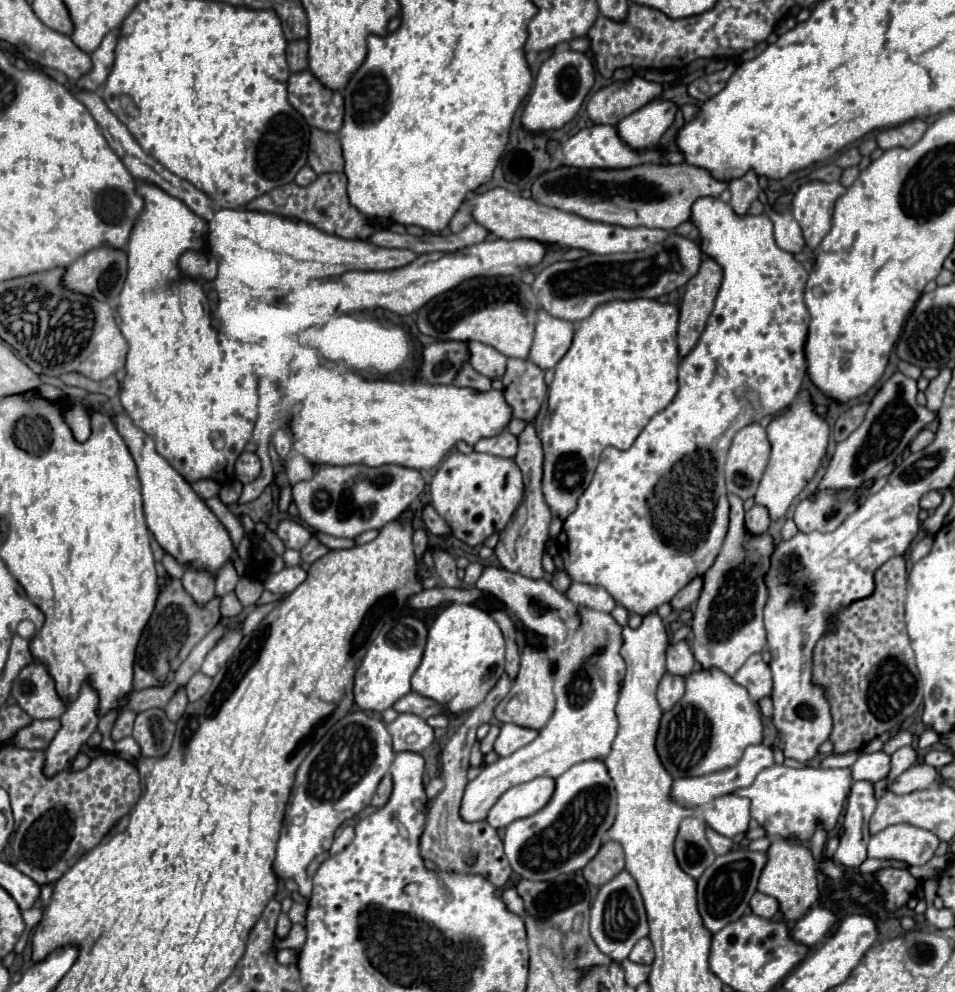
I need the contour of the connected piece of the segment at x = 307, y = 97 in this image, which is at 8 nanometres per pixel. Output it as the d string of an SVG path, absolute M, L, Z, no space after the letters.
M309 70L291 74L287 90L291 106L307 120L309 126L325 132L339 132L343 122L343 96L339 92L323 88Z

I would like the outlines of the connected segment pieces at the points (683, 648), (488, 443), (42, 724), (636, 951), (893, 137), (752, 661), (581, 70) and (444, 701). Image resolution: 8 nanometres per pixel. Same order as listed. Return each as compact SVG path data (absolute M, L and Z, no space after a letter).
M685 640L673 644L667 650L667 672L671 676L681 676L687 678L695 668L695 658L693 652L689 650L689 644Z
M501 430L497 436L491 438L481 438L475 444L477 452L487 452L501 458L513 458L517 454L517 448L519 448L519 440L509 430Z
M33 720L29 726L17 730L7 744L13 744L17 748L27 748L27 750L45 750L47 744L53 740L55 732L59 730L59 720Z
M641 938L633 946L629 960L631 962L639 962L639 964L651 964L653 962L653 946L651 946L651 940L649 938Z
M911 120L911 122L905 122L901 126L881 130L877 134L877 144L879 144L881 150L897 148L897 146L899 148L911 148L913 144L917 144L921 140L925 130L927 130L927 122Z
M753 654L741 668L739 672L733 676L733 680L747 688L749 696L753 702L759 702L767 696L771 696L771 690L773 690L773 682L771 682L771 670L769 670L769 664L765 664L761 660L759 654Z
M573 50L553 54L539 68L533 90L531 90L527 104L523 108L523 116L521 116L523 128L527 132L533 132L533 134L563 128L579 112L585 96L589 94L589 90L593 86L593 82L595 82L595 70L593 70L591 60L585 54L573 52Z
M469 604L447 606L432 624L425 624L427 646L411 678L411 690L437 702L447 714L461 716L479 706L503 676L505 640L497 622L487 612Z

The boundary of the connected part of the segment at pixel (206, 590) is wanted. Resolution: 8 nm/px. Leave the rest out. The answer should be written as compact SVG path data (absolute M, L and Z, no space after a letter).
M185 568L185 574L183 574L181 582L183 582L183 588L191 594L191 598L199 606L205 606L215 596L215 578L209 572L199 572L199 570L193 570L193 568Z

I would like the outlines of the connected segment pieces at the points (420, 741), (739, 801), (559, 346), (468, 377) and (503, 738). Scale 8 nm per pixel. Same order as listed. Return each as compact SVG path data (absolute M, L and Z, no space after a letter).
M399 714L391 724L387 724L387 730L393 736L395 752L421 754L433 742L433 728L415 714Z
M735 794L719 796L703 808L703 816L717 834L733 838L749 828L749 800Z
M539 310L535 340L531 346L529 360L539 368L555 368L555 364L567 354L571 348L571 340L575 334L575 324L569 320L555 318L545 310Z
M467 364L467 368L463 368L463 372L459 372L459 376L455 378L455 386L473 388L477 392L489 392L491 390L491 380L487 376L475 372L471 368L471 364Z
M503 724L501 726L501 734L497 736L495 744L493 744L493 752L497 756L509 756L515 750L523 748L525 744L529 744L531 740L535 740L539 732L537 730L529 730L529 728L521 728L515 724Z

